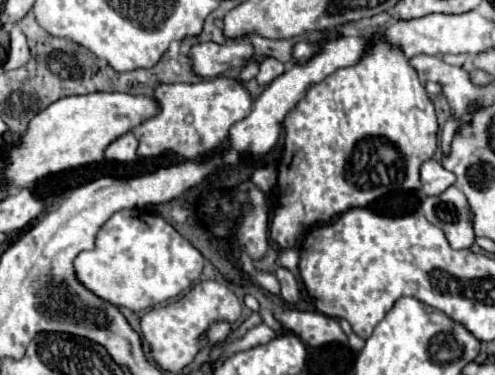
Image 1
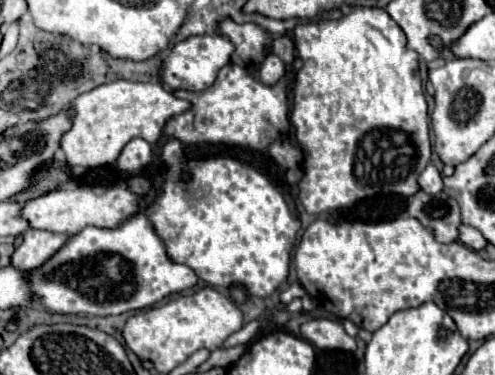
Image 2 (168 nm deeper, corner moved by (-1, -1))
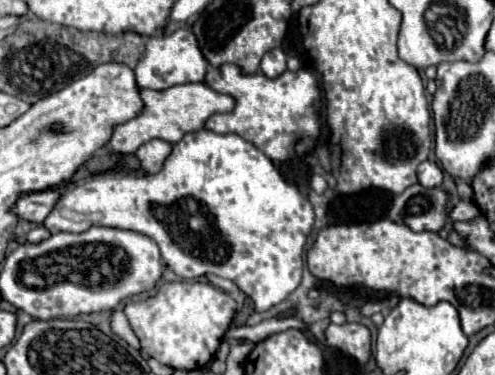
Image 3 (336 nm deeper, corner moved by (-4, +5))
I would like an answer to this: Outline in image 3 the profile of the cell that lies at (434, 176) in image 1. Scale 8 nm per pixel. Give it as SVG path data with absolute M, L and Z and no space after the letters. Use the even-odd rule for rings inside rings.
M421 162L417 168L417 176L419 176L419 184L423 184L425 188L435 188L441 186L443 182L443 172L435 162Z

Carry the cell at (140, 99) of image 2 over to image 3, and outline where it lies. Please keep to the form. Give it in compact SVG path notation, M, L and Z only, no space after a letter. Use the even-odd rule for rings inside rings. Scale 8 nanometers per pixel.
M203 82L173 86L173 88L167 88L167 90L139 88L139 96L141 96L141 102L143 102L139 116L127 120L125 124L117 124L113 128L109 142L105 144L105 150L115 152L115 154L133 154L141 144L145 144L147 140L153 140L153 138L175 144L177 140L181 140L181 136L185 132L201 130L203 122L211 114L233 110L233 98L231 96L217 94L211 88L207 88Z

